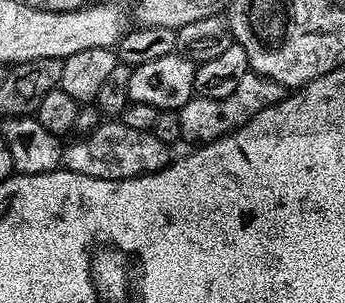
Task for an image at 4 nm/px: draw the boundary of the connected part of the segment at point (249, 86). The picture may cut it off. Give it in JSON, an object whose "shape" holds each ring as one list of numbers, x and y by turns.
{"shape":[[254,71,247,73,245,79,233,95,225,95,225,99,213,99,193,95,189,103,178,106,179,122,181,123,181,138,184,142,192,141,192,146,206,145,209,141,216,141,218,137,229,135,235,129,241,128,249,119,253,119,265,107,273,107,285,96,285,86,272,77,264,77]]}

